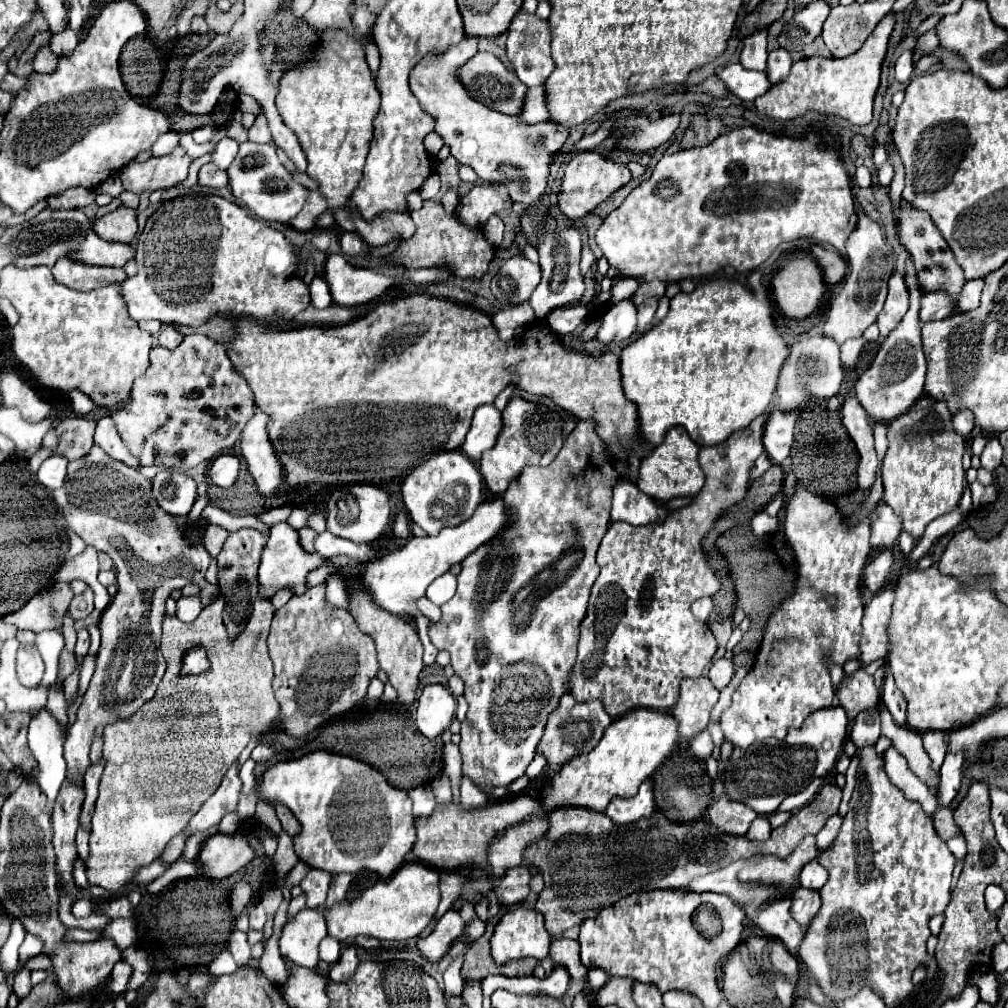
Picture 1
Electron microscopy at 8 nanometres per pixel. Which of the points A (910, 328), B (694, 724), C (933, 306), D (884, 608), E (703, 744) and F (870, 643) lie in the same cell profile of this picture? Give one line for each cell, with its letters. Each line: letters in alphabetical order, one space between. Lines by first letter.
A
B
C
D F
E

